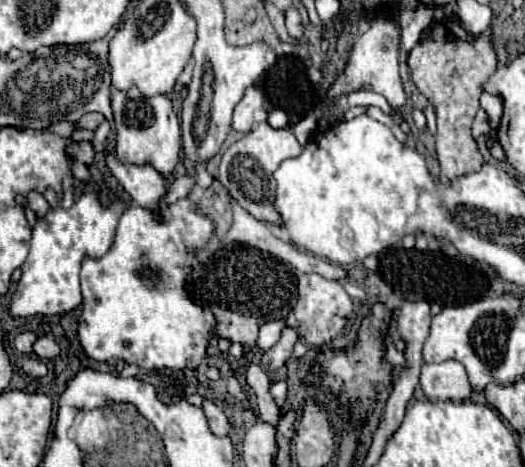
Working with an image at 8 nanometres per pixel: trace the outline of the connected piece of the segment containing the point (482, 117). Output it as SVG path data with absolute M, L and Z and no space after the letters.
M478 109L476 117L474 117L474 125L472 125L472 135L480 137L484 133L490 133L490 129L492 129L492 125L488 121L488 113L484 109Z

